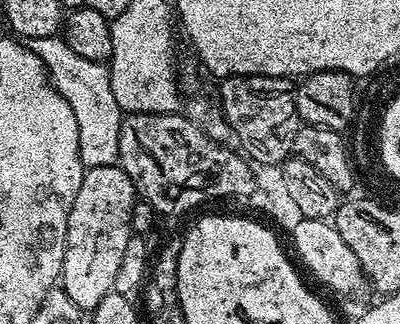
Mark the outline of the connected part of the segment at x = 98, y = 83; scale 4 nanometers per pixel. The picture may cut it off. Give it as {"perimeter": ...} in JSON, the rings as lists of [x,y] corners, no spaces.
{"perimeter":[[[60,35],[35,38],[27,47],[45,63],[49,78],[58,94],[71,106],[79,126],[79,158],[85,169],[99,164],[117,164],[119,154],[119,126],[122,110],[111,91],[108,67],[100,60],[79,58]]]}

